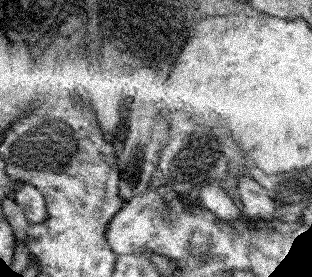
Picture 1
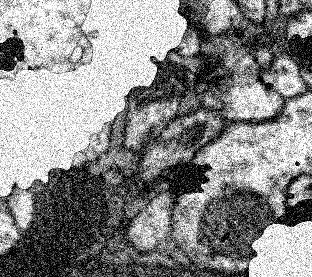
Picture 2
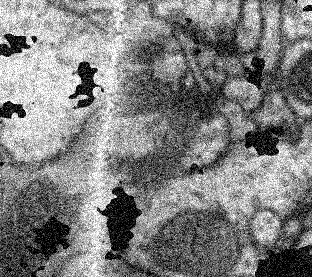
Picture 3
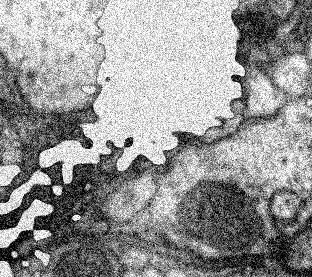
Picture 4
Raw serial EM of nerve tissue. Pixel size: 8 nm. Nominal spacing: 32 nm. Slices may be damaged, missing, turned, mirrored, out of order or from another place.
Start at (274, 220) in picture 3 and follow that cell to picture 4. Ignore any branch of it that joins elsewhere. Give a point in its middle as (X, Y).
(285, 206)

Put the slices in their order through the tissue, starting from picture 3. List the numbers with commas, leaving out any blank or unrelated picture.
3, 4, 2, 1

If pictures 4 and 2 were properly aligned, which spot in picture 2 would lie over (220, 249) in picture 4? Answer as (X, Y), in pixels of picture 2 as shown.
(240, 262)

